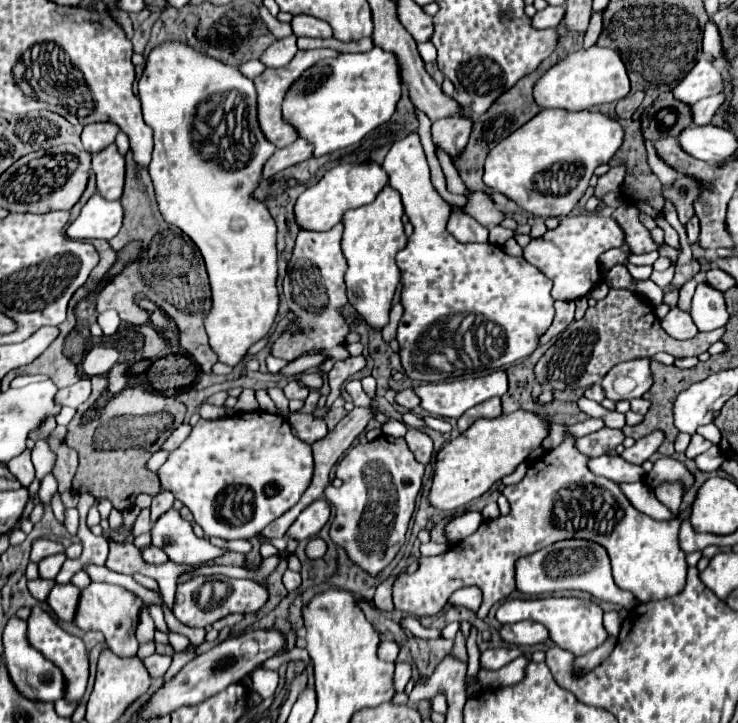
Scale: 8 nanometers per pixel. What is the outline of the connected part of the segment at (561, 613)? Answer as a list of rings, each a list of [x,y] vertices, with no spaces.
[[[539,598],[539,600],[505,600],[497,610],[499,618],[525,618],[543,624],[549,630],[549,638],[563,650],[583,656],[607,640],[603,628],[603,608],[587,598]]]

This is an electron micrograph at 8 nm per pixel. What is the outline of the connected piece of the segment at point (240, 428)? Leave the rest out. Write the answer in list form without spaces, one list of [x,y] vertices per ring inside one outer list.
[[[245,412],[221,420],[199,420],[191,436],[171,452],[169,460],[159,468],[161,486],[183,502],[195,522],[205,530],[205,536],[223,540],[259,536],[265,526],[285,514],[297,500],[301,500],[313,476],[311,446],[293,436],[289,422],[283,416],[269,412]]]

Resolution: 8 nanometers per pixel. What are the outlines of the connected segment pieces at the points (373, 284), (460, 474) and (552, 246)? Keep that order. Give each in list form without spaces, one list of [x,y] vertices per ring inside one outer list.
[[[391,186],[381,190],[373,204],[361,206],[353,212],[345,212],[343,216],[345,232],[341,248],[349,264],[349,270],[345,274],[349,304],[365,318],[365,322],[373,330],[383,330],[389,324],[391,302],[401,282],[401,272],[395,264],[395,254],[407,244],[401,216],[403,204],[399,194]]]
[[[517,410],[513,414],[501,414],[489,420],[475,420],[461,436],[453,438],[437,454],[437,472],[429,502],[437,510],[455,510],[479,496],[483,496],[497,480],[515,472],[515,468],[527,460],[527,456],[541,446],[549,434],[551,422],[535,412]]]
[[[565,216],[555,230],[547,230],[541,238],[531,240],[523,248],[523,256],[549,280],[553,280],[551,294],[555,300],[577,300],[583,298],[597,282],[601,282],[601,270],[597,264],[599,256],[605,250],[619,246],[623,246],[623,230],[611,216]]]

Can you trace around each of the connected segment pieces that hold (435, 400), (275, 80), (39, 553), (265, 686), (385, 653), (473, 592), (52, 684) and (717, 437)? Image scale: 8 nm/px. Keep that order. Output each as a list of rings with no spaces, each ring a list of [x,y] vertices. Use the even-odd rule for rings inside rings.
[[[497,370],[483,378],[453,380],[439,384],[421,384],[415,386],[417,396],[421,398],[421,408],[435,416],[459,418],[469,408],[507,392],[507,374]]]
[[[299,50],[295,54],[295,58],[283,66],[283,68],[267,68],[261,76],[257,76],[253,82],[255,82],[255,88],[257,88],[257,102],[259,102],[259,126],[261,130],[265,132],[267,140],[271,140],[277,148],[285,148],[289,144],[293,144],[299,136],[297,136],[297,130],[283,120],[283,112],[281,112],[281,102],[285,98],[285,92],[291,88],[293,80],[297,80],[297,76],[301,76],[301,72],[305,72],[305,68],[311,68],[317,60],[325,60],[325,58],[333,58],[333,56],[339,56],[339,52],[335,50]]]
[[[33,540],[33,550],[31,550],[31,562],[41,562],[49,554],[63,554],[65,546],[53,540]]]
[[[255,668],[251,672],[251,680],[253,680],[253,690],[257,694],[261,694],[261,698],[271,698],[275,694],[277,688],[277,672],[273,670],[265,670],[265,668]]]
[[[383,640],[381,646],[379,646],[379,658],[385,660],[385,662],[395,662],[397,656],[399,656],[399,644]]]
[[[467,586],[467,588],[461,588],[461,590],[453,592],[451,598],[449,598],[449,604],[451,606],[465,606],[471,612],[477,612],[477,608],[481,606],[481,598],[477,598],[477,588],[475,586]]]
[[[13,616],[9,618],[5,632],[3,632],[3,658],[7,664],[7,670],[11,674],[11,680],[19,688],[23,696],[29,700],[39,700],[39,702],[55,702],[65,696],[65,676],[61,676],[61,670],[53,666],[39,650],[35,650],[29,640],[27,640],[27,630],[25,630],[25,620]]]
[[[713,422],[700,426],[697,429],[697,433],[703,436],[705,439],[711,441],[715,445],[718,445],[721,440],[720,430],[713,424]]]

